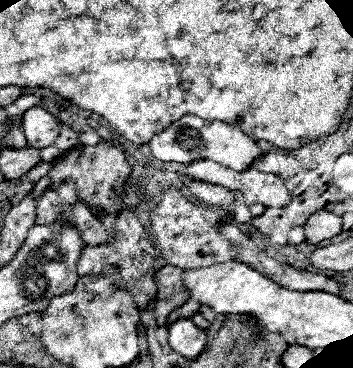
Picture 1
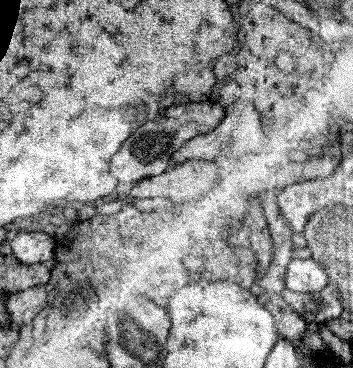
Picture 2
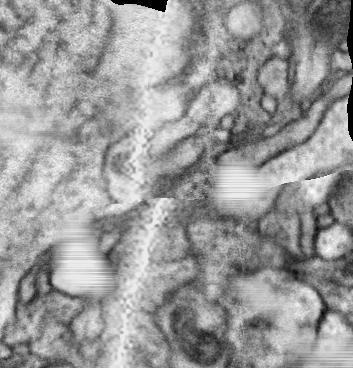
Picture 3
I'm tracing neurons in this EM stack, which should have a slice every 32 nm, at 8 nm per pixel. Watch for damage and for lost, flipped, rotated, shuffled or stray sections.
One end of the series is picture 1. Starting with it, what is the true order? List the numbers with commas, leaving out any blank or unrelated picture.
1, 3, 2

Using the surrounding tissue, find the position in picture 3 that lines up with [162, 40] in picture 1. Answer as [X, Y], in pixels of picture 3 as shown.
[27, 134]

